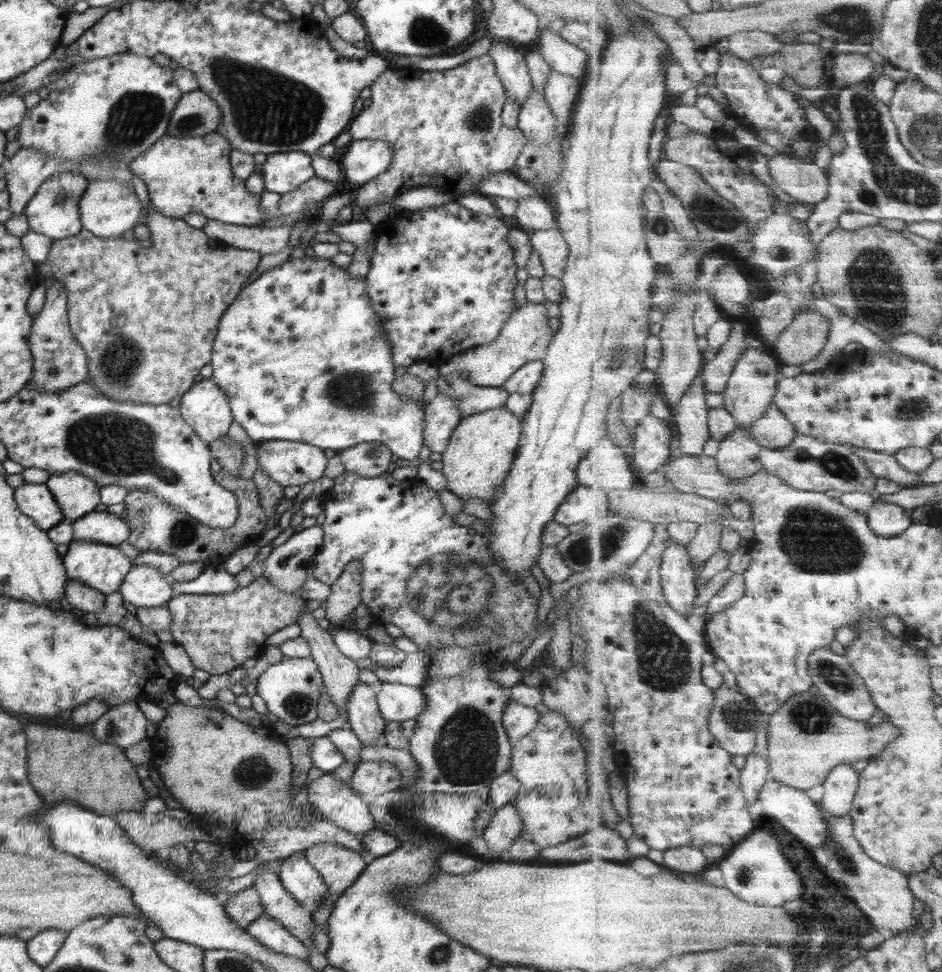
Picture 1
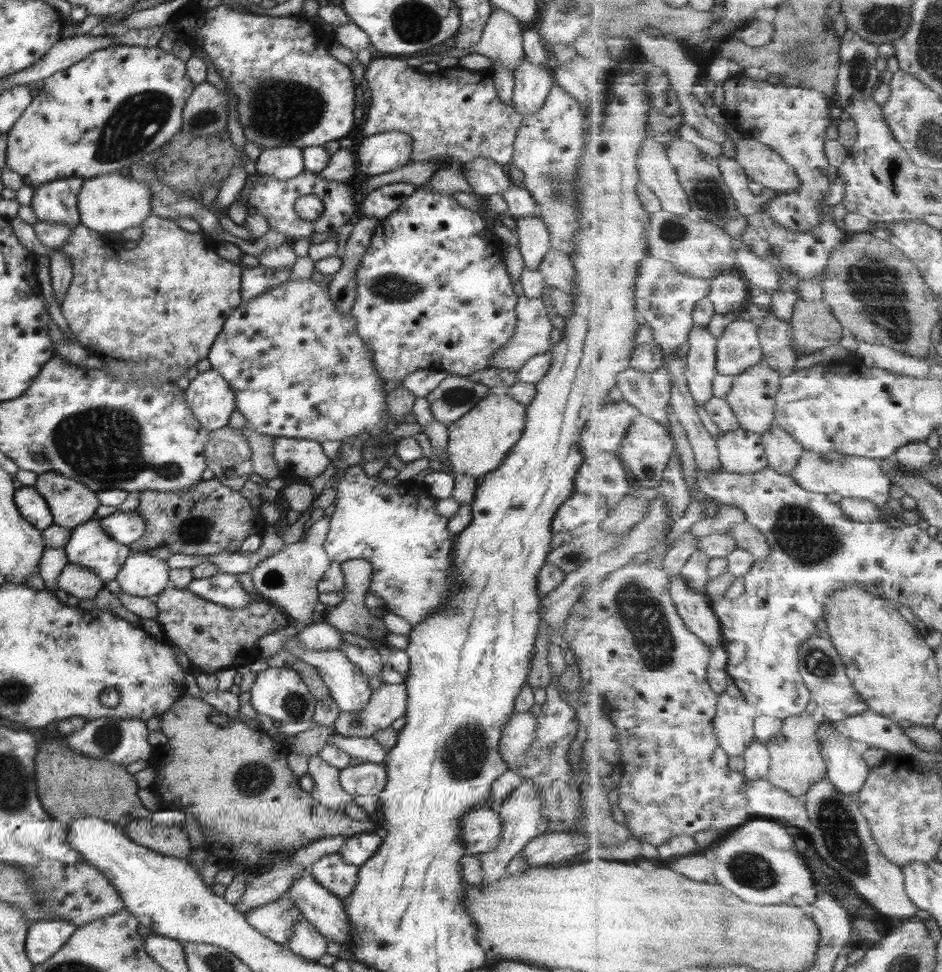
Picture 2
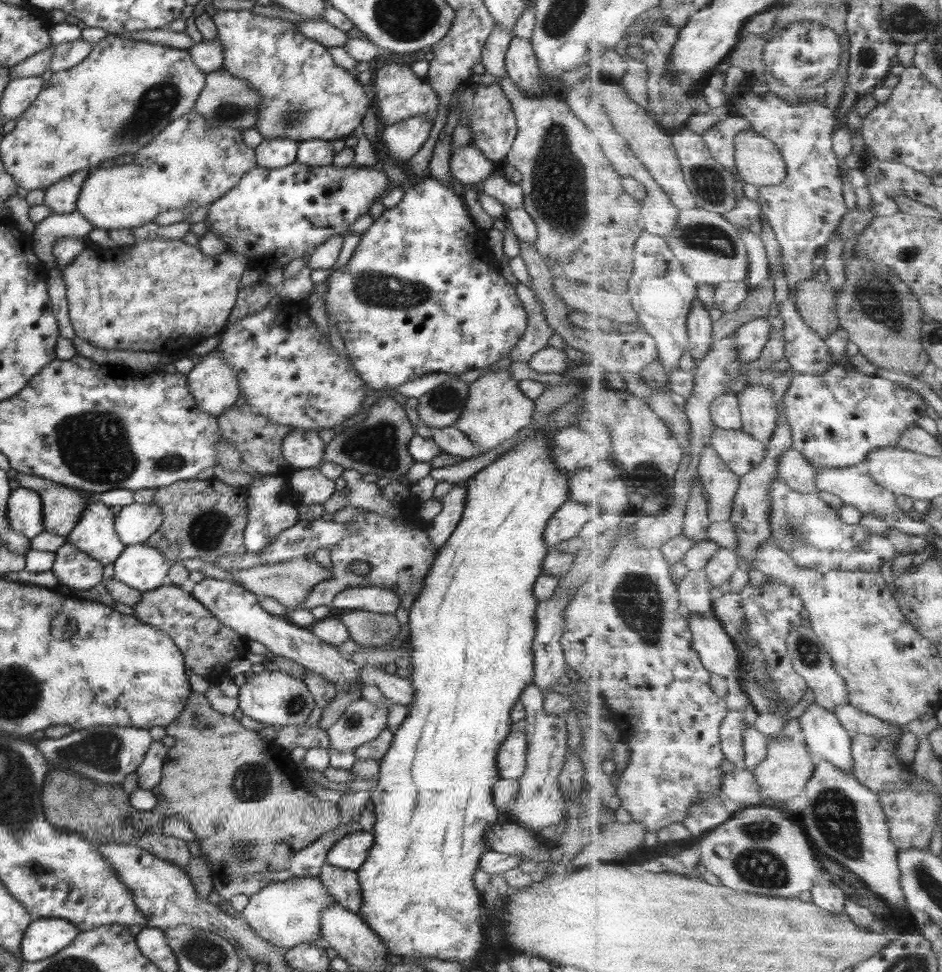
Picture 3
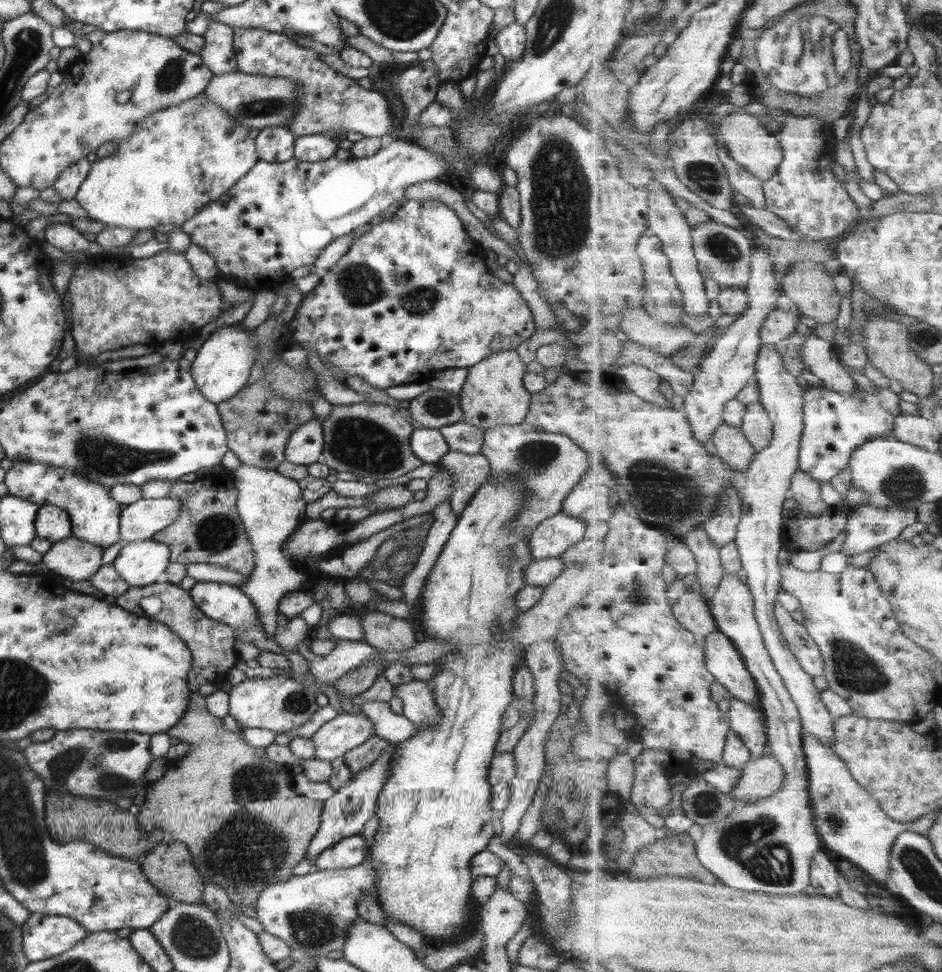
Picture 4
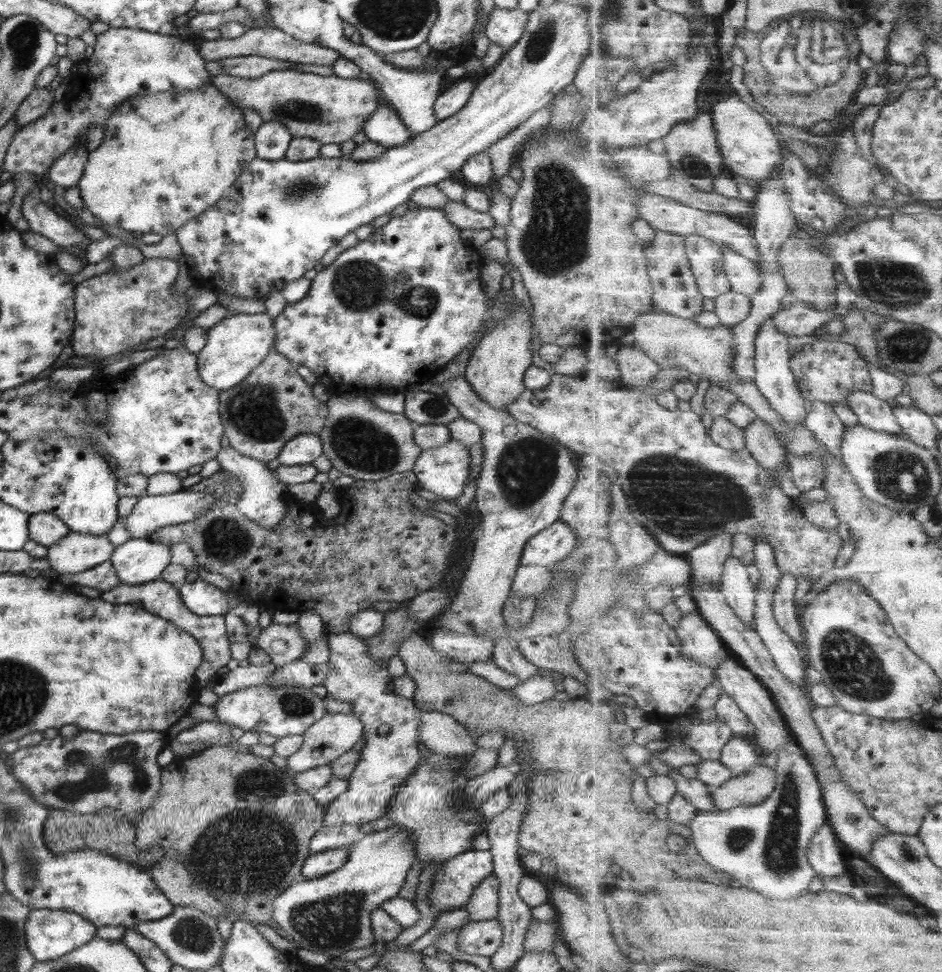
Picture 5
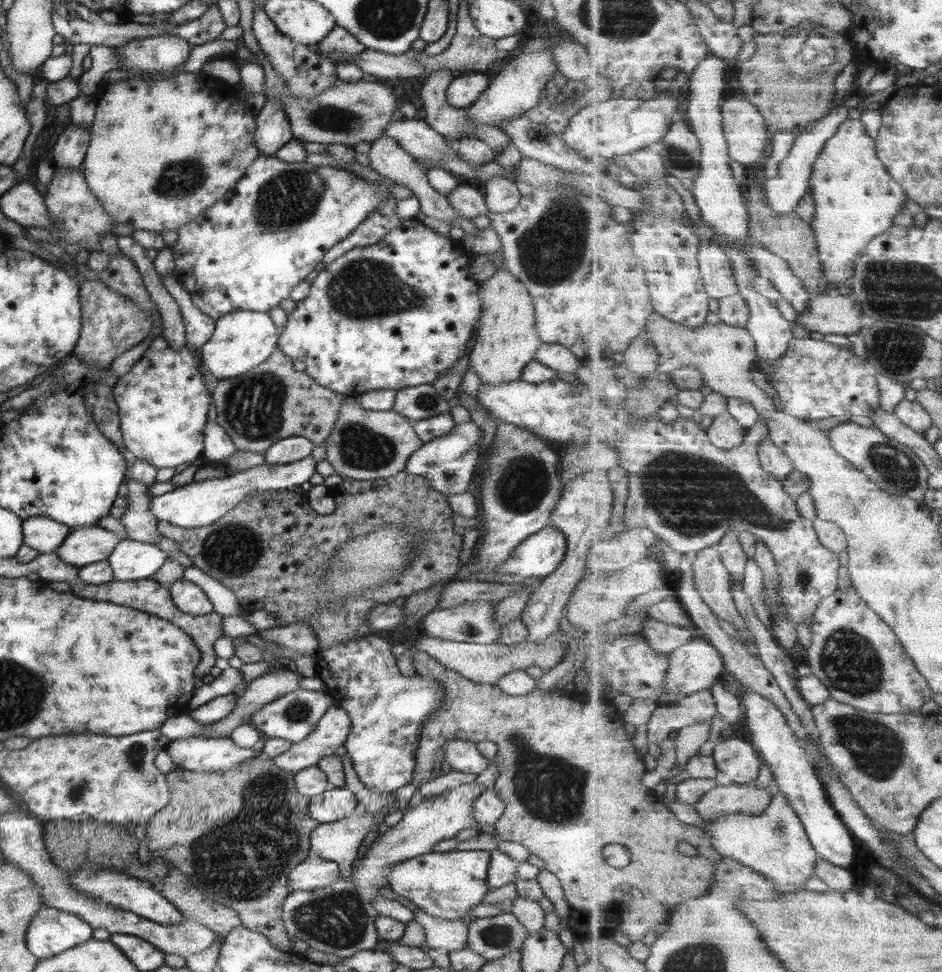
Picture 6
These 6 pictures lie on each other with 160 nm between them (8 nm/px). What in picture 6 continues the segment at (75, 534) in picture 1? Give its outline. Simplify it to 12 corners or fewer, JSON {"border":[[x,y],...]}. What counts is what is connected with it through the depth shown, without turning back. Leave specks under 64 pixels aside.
{"border":[[312,456],[153,496],[157,521],[207,526],[252,492],[307,486]]}

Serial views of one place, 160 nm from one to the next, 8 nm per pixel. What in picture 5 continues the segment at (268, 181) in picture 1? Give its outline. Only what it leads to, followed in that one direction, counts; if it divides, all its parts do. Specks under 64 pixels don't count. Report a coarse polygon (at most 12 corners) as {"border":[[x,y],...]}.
{"border":[[277,121],[254,132],[256,157],[283,159],[292,136]]}

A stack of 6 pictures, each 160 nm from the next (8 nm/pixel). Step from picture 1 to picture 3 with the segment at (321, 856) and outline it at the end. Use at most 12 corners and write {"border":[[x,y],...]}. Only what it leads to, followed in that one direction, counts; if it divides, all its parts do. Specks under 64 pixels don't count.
{"border":[[325,863],[317,877],[337,905],[356,914],[356,871]]}

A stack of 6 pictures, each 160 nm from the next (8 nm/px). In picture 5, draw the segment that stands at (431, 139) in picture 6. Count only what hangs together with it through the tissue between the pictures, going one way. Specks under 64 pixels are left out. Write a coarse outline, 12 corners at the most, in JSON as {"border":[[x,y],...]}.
{"border":[[385,105],[368,117],[367,140],[385,148],[412,137],[393,109]]}

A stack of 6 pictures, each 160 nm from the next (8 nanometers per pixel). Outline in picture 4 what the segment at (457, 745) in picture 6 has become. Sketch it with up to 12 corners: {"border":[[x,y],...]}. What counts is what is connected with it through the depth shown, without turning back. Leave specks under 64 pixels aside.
{"border":[[425,681],[393,688],[402,716],[419,729],[435,725],[439,707]]}

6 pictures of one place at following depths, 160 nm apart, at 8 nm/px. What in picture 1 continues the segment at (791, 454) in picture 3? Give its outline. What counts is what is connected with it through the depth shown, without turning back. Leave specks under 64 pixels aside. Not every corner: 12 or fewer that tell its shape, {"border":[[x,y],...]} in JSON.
{"border":[[772,402],[750,434],[767,448],[789,446],[798,432]]}

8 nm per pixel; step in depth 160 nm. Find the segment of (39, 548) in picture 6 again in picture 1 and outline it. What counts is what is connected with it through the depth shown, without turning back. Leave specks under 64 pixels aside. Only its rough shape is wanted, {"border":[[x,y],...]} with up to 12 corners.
{"border":[[74,470],[44,485],[69,523],[100,503],[99,486]]}

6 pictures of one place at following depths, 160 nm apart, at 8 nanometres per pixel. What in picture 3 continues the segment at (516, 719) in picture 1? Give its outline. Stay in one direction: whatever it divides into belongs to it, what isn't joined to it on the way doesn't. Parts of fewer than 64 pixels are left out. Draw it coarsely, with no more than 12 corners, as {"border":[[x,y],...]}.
{"border":[[510,730],[496,752],[499,778],[517,780],[526,767],[523,731]]}

